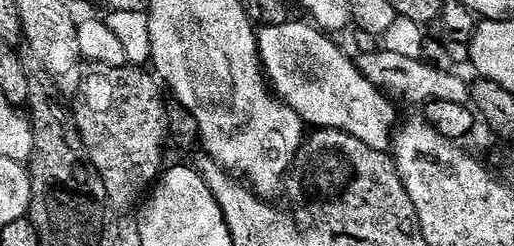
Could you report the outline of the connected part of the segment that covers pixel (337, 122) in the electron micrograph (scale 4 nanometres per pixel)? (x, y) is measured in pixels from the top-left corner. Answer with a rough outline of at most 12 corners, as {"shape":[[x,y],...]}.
{"shape":[[307,21],[262,28],[266,82],[315,129],[392,146],[392,100]]}

